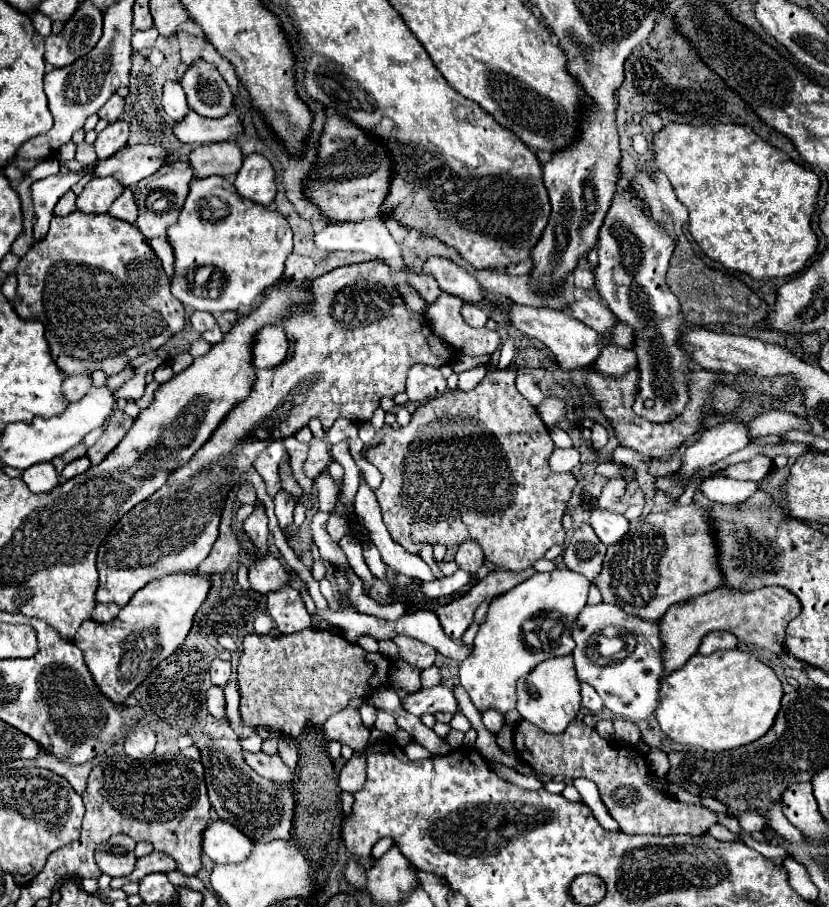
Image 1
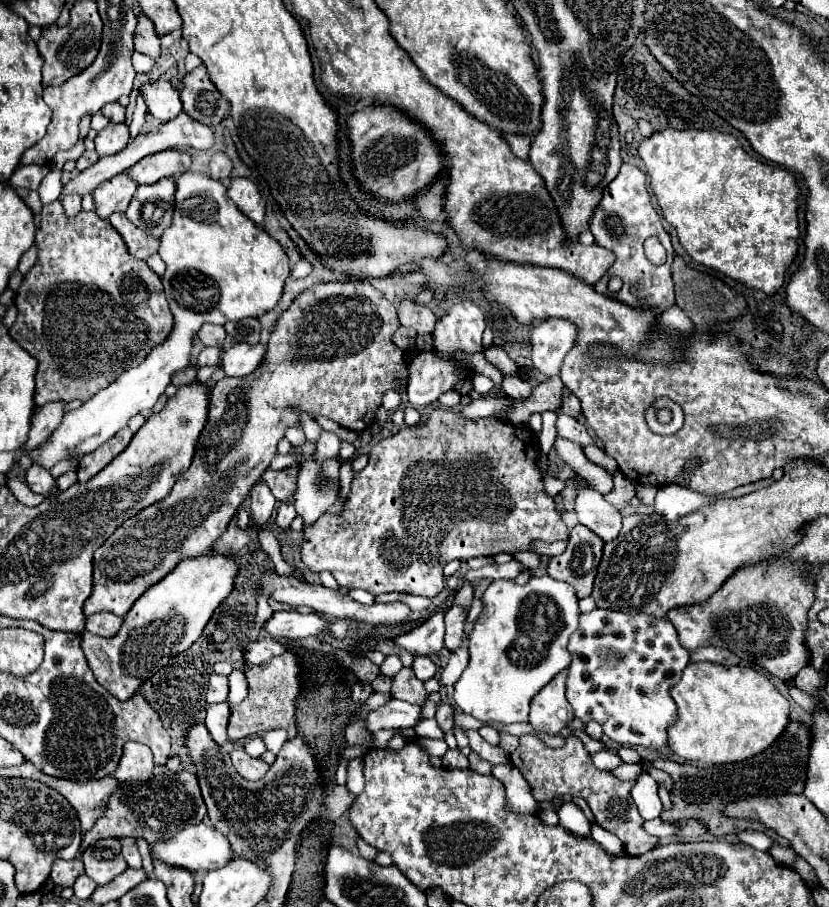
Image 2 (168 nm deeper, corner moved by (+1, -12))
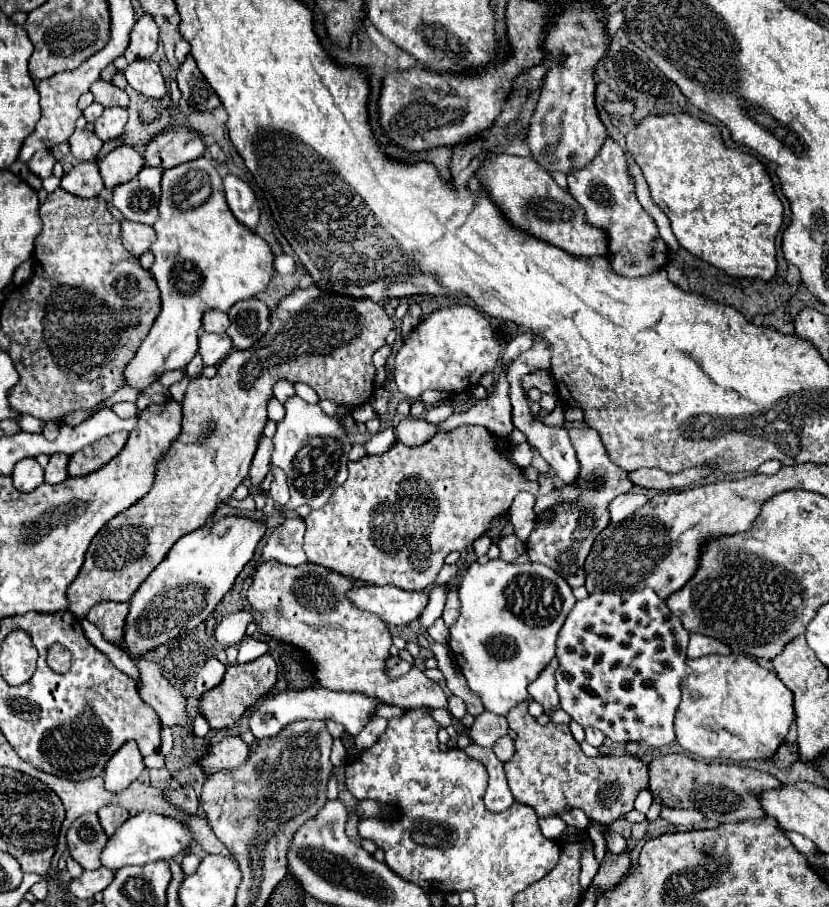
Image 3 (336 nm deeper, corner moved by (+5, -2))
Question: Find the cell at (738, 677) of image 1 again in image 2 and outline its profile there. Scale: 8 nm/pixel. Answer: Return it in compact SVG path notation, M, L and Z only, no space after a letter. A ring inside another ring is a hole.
M689 663L671 697L679 707L679 721L669 727L669 747L675 755L705 765L737 763L763 753L791 721L789 701L753 667Z

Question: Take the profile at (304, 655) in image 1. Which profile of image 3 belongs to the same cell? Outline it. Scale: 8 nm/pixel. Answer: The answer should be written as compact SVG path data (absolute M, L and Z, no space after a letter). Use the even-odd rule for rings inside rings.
M267 653L251 663L229 667L223 677L223 683L219 683L219 687L215 687L215 691L209 691L207 695L201 697L199 711L203 711L203 715L207 715L207 721L211 723L213 729L233 727L245 715L247 709L251 709L265 693L269 693L275 687L275 683L277 683L277 663Z

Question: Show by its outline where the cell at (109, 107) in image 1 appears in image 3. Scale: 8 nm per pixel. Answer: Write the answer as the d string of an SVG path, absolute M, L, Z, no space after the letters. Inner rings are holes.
M105 81L93 83L91 93L95 95L95 101L101 103L103 107L127 107L129 105L127 93L111 83L105 83Z

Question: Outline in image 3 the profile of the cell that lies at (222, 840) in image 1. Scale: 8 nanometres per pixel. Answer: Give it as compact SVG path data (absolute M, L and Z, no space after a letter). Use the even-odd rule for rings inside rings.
M143 811L135 817L129 817L121 825L121 829L109 839L107 847L103 849L103 865L109 869L121 869L127 865L145 865L159 859L171 861L177 855L187 855L193 843L197 843L195 835L185 821Z

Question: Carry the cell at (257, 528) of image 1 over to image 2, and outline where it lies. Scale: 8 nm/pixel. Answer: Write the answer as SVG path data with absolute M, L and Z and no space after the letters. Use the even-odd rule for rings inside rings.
M259 481L251 489L251 503L249 503L249 509L251 509L251 515L255 519L255 525L265 525L267 519L271 517L271 513L273 513L273 507L275 507L275 497L271 495L267 483Z

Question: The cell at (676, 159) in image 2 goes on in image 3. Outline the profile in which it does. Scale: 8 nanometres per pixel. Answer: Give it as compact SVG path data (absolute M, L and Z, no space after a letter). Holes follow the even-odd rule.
M687 113L645 117L627 133L627 151L641 167L643 177L649 183L651 197L669 217L671 229L681 247L723 269L727 275L749 279L759 277L765 281L775 277L775 237L783 225L783 203L775 195L767 167L757 157L727 147L717 125Z

